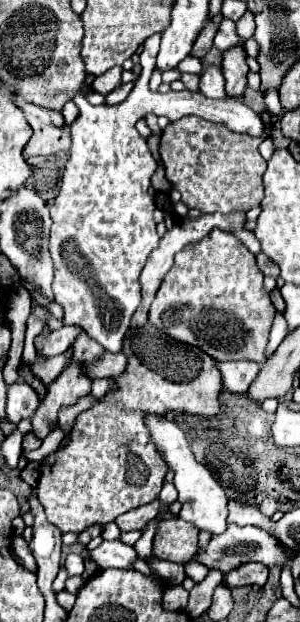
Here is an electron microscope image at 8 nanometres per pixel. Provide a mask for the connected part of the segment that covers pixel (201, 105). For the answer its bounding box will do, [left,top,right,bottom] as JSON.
[49,33,265,353]

